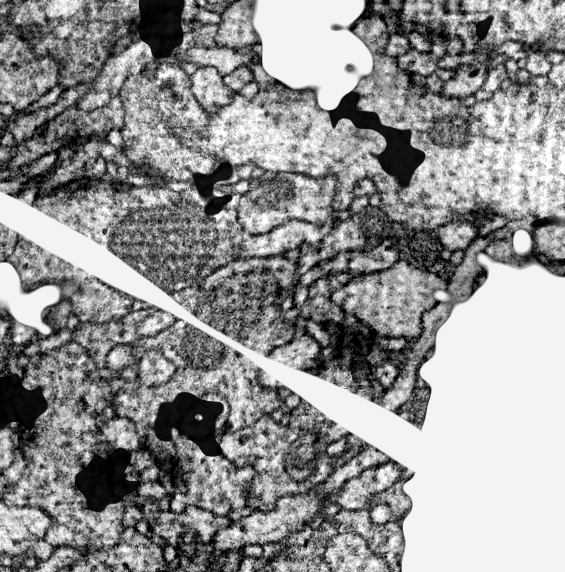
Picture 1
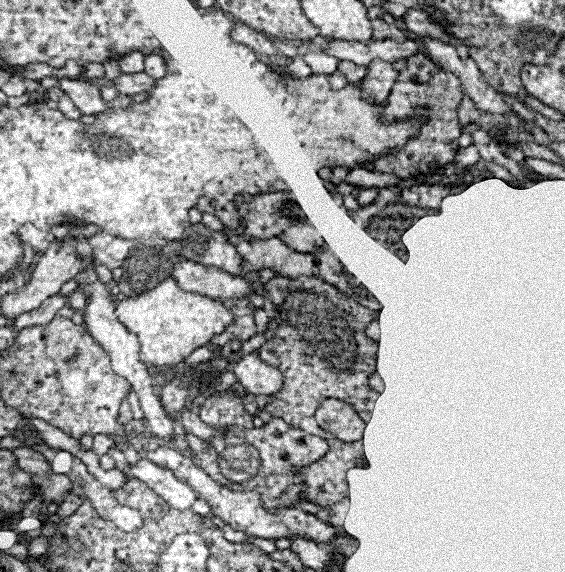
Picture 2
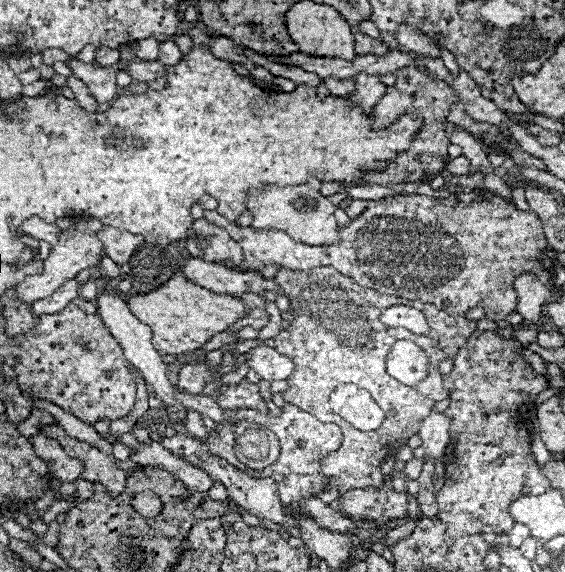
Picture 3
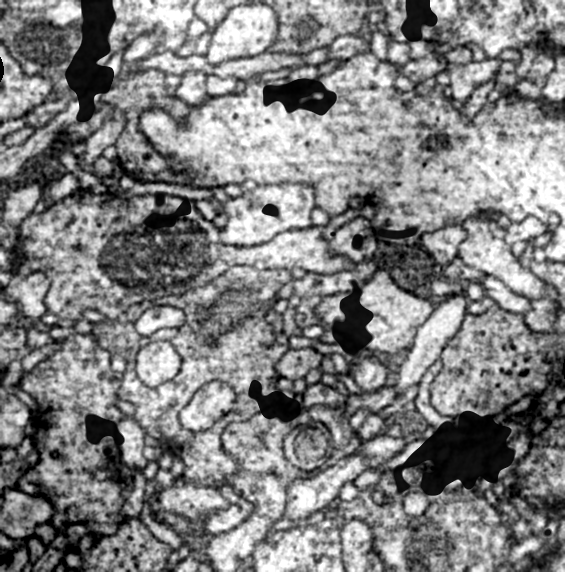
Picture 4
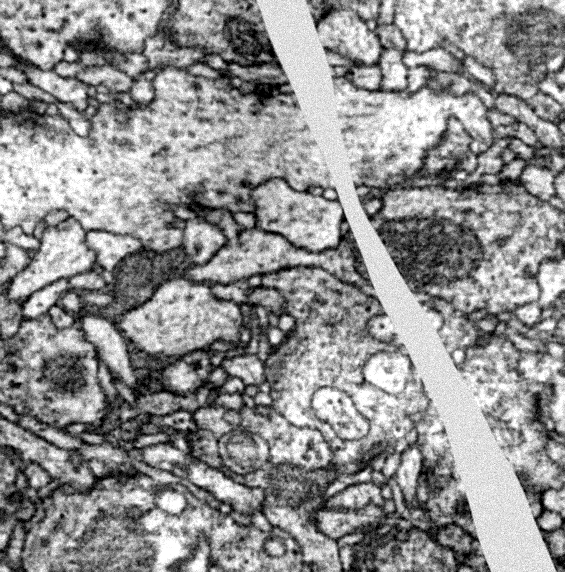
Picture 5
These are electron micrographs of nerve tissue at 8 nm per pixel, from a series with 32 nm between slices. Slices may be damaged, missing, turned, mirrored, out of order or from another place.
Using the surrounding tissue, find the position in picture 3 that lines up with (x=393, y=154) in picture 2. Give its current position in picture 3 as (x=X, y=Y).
(x=379, y=165)

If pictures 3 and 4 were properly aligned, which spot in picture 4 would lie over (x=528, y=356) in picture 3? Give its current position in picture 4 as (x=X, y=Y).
(x=36, y=356)

